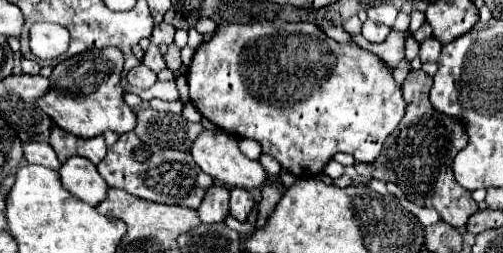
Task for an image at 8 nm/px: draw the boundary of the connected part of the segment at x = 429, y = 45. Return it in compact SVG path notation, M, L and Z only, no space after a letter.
M430 37L430 39L422 41L418 57L420 57L420 61L422 61L422 63L426 63L426 61L436 61L436 59L438 59L440 49L442 49L442 45L440 45L438 41L434 41L434 37Z

